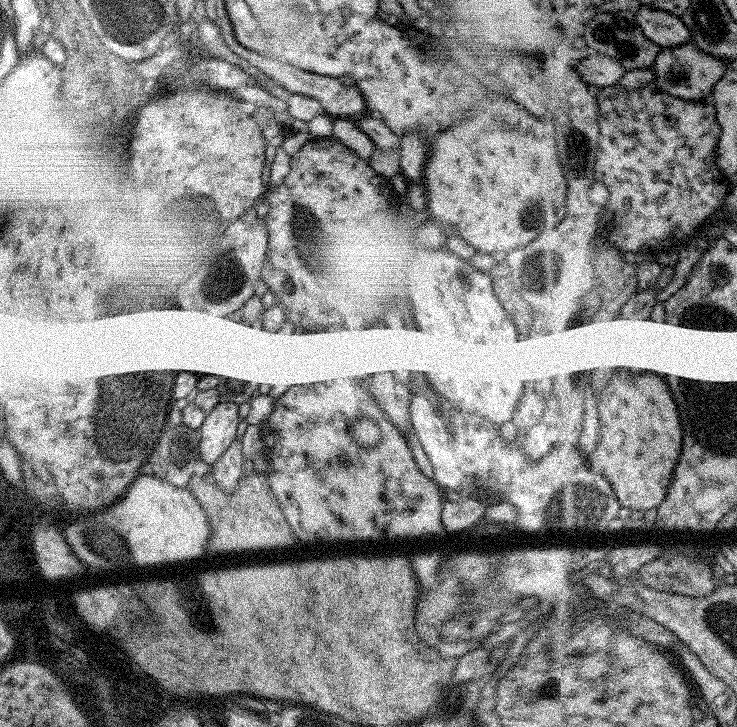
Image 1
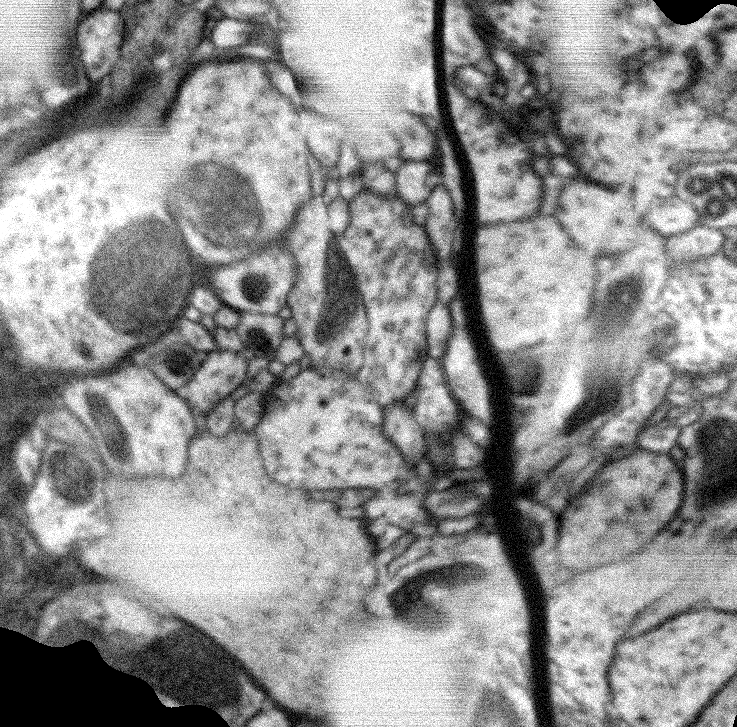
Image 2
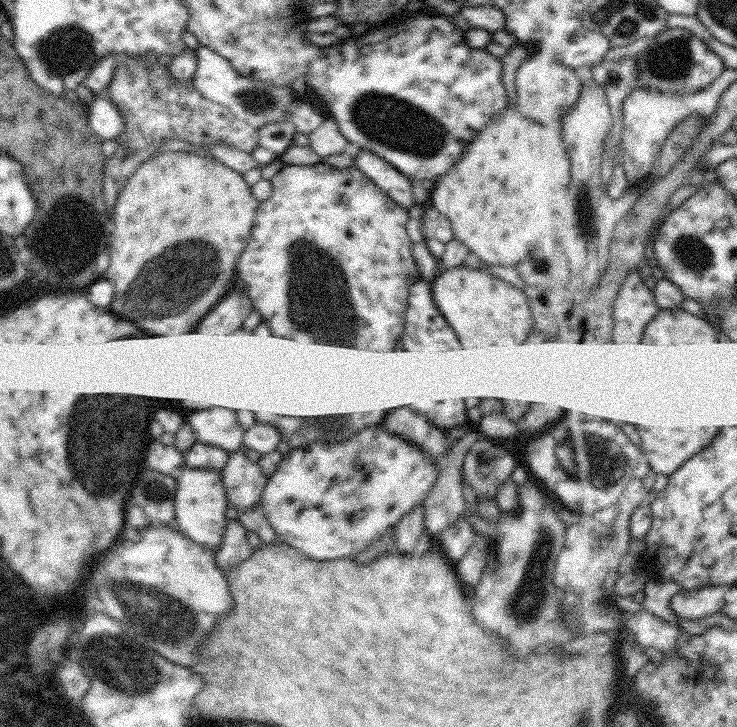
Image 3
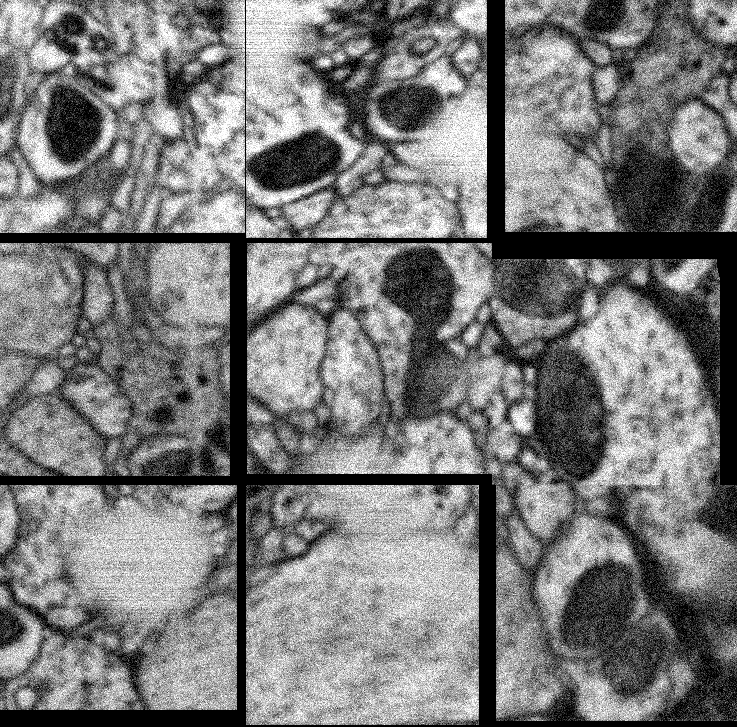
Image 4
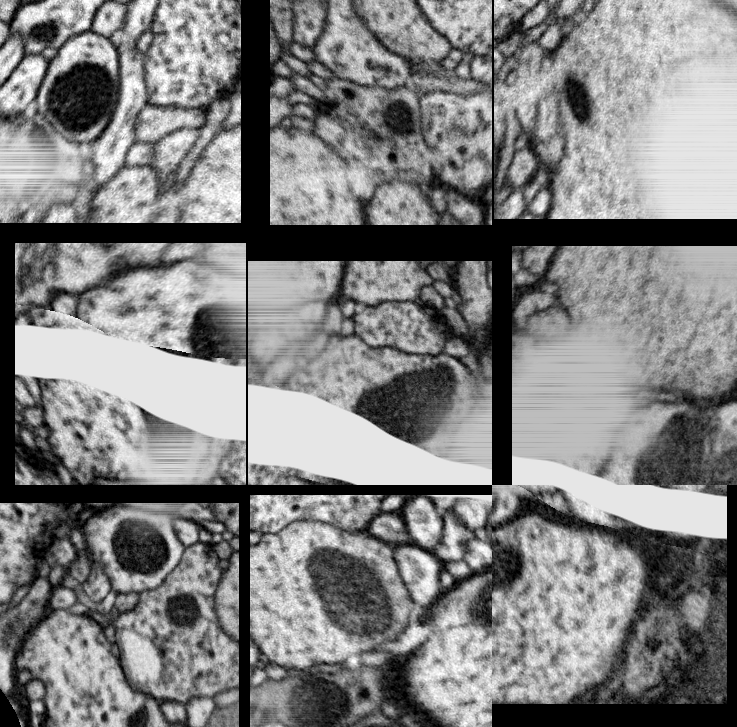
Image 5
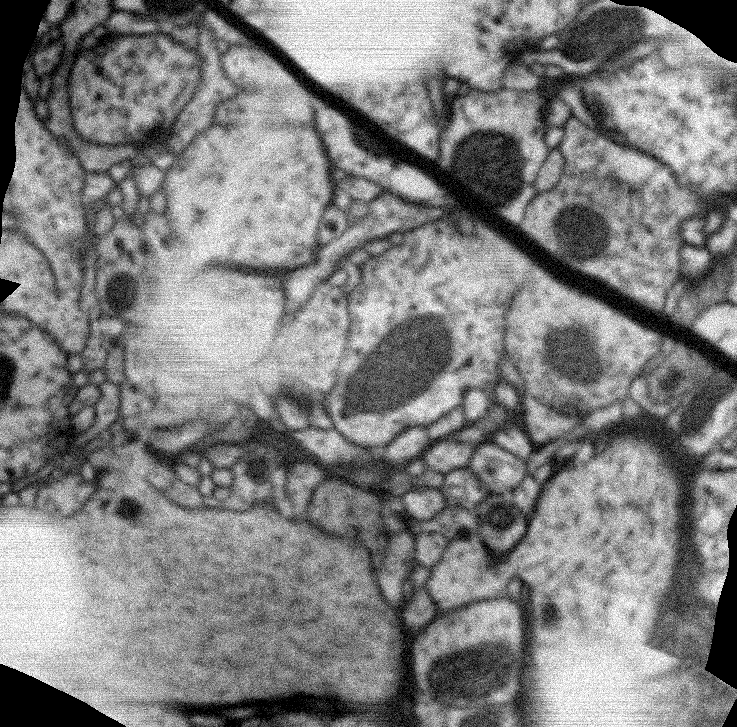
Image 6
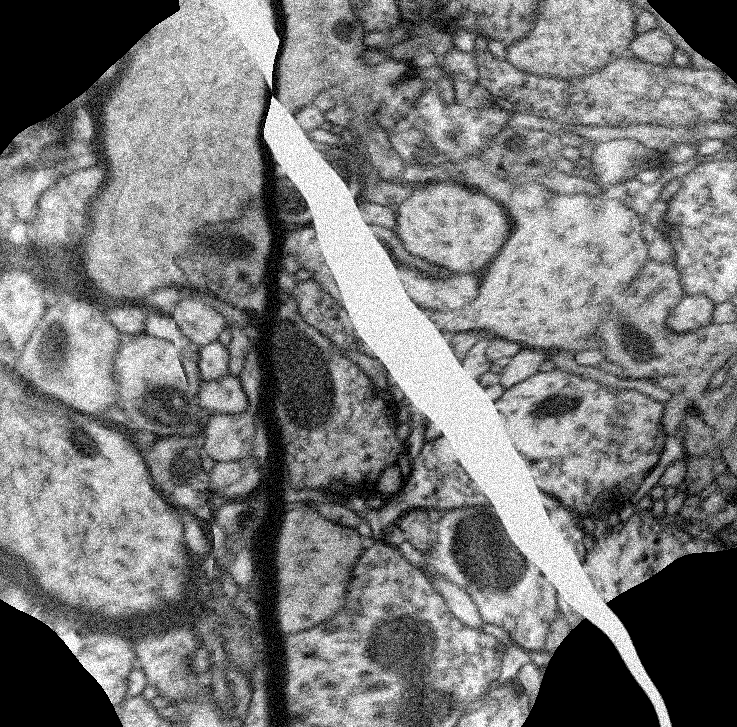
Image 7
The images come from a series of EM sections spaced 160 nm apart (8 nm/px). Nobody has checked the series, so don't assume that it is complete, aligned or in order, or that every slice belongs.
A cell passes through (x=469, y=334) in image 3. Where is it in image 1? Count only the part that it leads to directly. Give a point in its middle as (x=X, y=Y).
(x=456, y=314)

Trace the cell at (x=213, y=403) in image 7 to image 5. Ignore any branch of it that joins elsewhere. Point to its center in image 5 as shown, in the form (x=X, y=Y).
(x=474, y=509)

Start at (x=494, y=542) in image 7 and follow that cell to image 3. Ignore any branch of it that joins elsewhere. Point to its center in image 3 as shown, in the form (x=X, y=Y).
(x=253, y=103)

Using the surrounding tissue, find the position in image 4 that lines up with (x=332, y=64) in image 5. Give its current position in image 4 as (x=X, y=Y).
(x=86, y=380)

